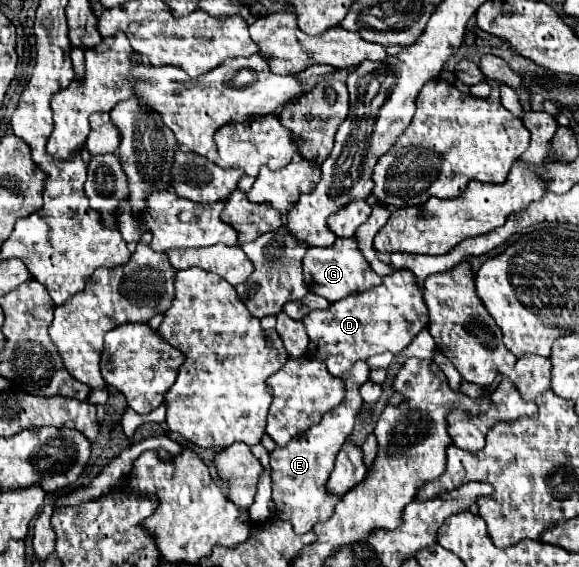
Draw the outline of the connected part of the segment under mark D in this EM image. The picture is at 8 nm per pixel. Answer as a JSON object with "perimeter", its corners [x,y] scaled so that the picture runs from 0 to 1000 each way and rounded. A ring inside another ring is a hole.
{"perimeter":[[[687,476],[660,490],[660,501],[625,519],[611,519],[570,536],[563,547],[539,547],[522,561],[535,607],[532,617],[560,631],[570,660],[591,663],[618,635],[636,635],[656,621],[694,621],[712,596],[736,578],[739,547],[729,515],[708,476]]]}

